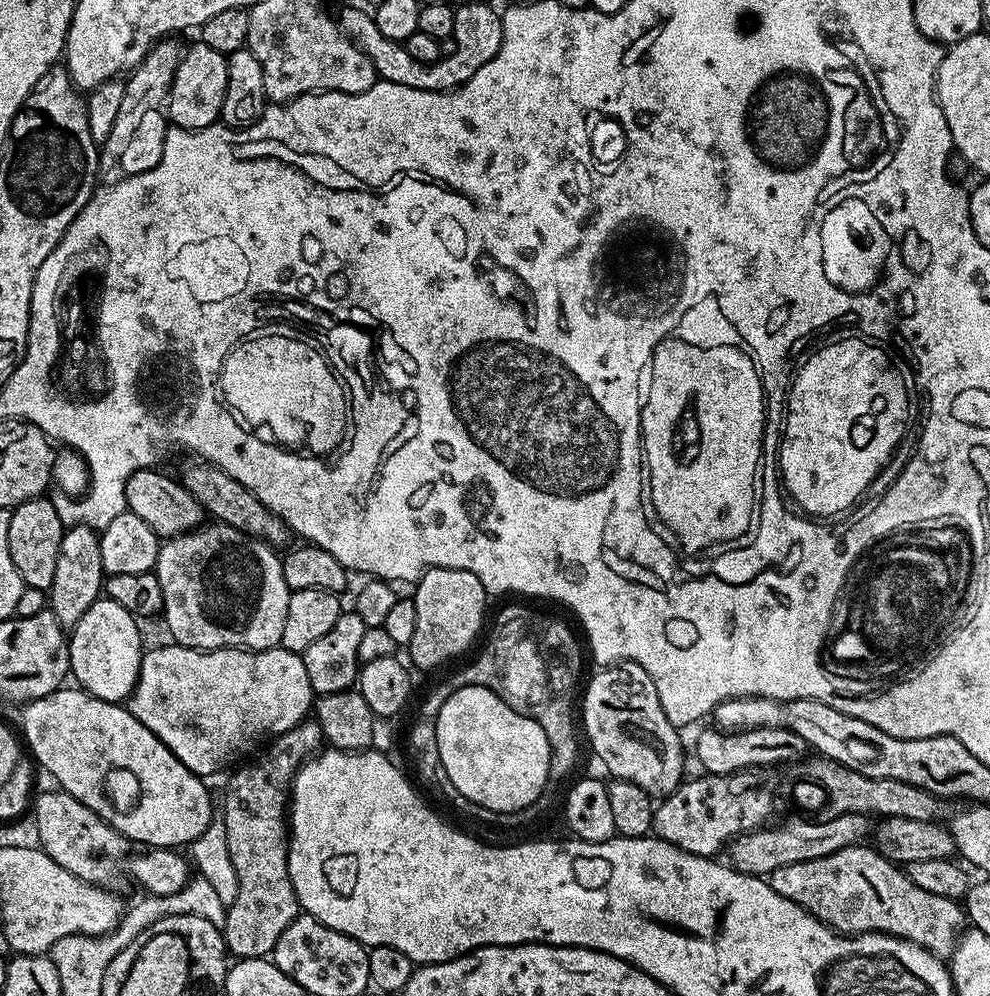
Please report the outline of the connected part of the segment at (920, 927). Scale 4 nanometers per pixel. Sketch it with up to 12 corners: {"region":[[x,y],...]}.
{"region":[[867,843],[766,879],[835,932],[951,957],[957,901]]}

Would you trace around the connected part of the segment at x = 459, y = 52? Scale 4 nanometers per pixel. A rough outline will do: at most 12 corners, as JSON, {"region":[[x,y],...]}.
{"region":[[455,9],[452,53],[423,64],[382,35],[379,79],[414,90],[461,88],[502,46],[501,13]]}

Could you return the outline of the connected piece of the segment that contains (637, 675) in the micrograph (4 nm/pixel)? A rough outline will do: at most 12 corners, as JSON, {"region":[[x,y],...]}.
{"region":[[632,660],[583,689],[582,732],[653,798],[685,779],[684,744]]}

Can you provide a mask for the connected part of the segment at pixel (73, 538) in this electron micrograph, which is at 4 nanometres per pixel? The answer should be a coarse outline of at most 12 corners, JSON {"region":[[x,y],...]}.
{"region":[[65,527],[46,600],[70,630],[101,599],[100,532]]}

